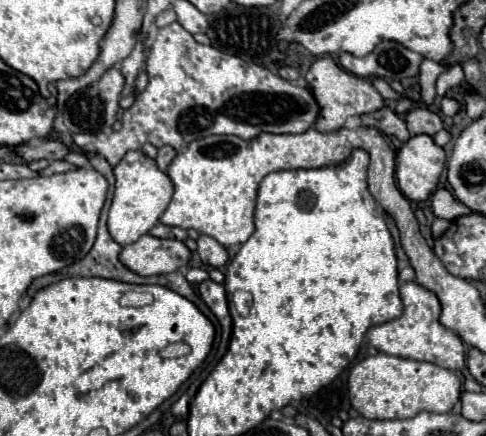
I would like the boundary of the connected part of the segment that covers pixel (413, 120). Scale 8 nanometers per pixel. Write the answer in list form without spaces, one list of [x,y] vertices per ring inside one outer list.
[[[412,108],[406,112],[406,124],[410,134],[430,134],[434,136],[438,130],[444,128],[438,114],[434,114],[428,108]]]

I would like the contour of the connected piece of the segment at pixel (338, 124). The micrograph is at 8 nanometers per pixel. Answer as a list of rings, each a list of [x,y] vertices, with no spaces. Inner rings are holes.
[[[318,58],[306,72],[304,76],[306,86],[312,90],[314,100],[320,108],[318,120],[314,124],[314,128],[318,132],[332,132],[332,130],[340,130],[346,122],[346,118],[350,116],[360,116],[366,112],[374,112],[378,108],[384,106],[384,98],[374,90],[374,86],[360,76],[354,76],[346,70],[342,70],[332,58]]]

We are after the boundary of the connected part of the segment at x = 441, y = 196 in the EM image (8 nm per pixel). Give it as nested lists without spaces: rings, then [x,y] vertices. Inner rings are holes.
[[[438,188],[432,194],[432,210],[438,218],[444,218],[444,220],[454,220],[458,216],[470,214],[470,208],[466,208],[462,202],[458,202],[454,198],[454,194],[446,188]]]

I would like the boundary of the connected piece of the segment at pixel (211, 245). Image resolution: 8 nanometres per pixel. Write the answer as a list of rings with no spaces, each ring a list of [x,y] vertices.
[[[200,234],[198,240],[196,240],[196,244],[198,244],[198,250],[196,252],[198,252],[198,256],[200,256],[200,260],[204,264],[208,264],[212,268],[224,268],[226,266],[228,252],[226,252],[226,248],[220,242],[216,242],[210,236]]]

